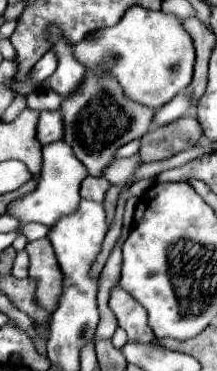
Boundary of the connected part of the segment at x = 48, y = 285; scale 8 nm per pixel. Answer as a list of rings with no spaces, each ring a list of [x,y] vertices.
[[[38,239],[30,241],[26,249],[30,255],[30,275],[38,279],[36,297],[44,309],[50,309],[52,313],[62,293],[62,271],[58,267],[56,255],[52,253],[52,243],[48,239]]]

